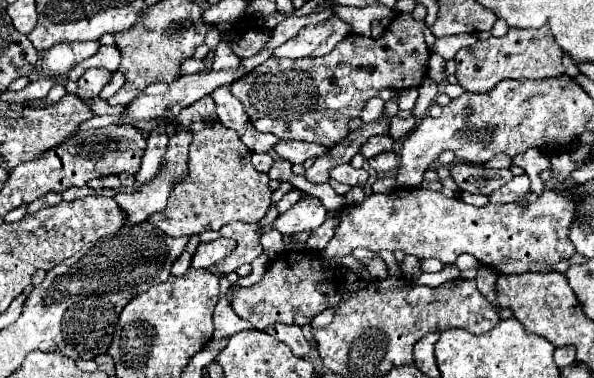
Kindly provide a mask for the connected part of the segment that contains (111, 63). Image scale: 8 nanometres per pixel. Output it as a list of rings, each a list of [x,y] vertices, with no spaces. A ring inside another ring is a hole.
[[[100,46],[100,50],[94,56],[82,60],[80,64],[76,64],[76,68],[72,68],[68,72],[68,80],[78,80],[90,68],[106,68],[110,72],[116,72],[118,66],[120,66],[118,48],[116,46]]]

